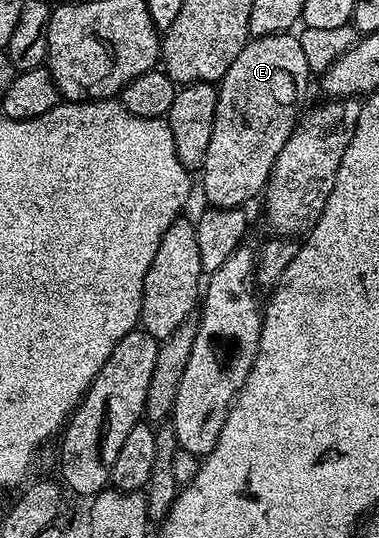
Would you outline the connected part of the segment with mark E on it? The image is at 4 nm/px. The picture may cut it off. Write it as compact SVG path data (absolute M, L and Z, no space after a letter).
M295 32L254 37L245 43L242 51L238 51L238 59L230 63L230 71L226 71L226 75L218 82L213 130L202 166L204 197L211 208L239 209L247 206L247 201L255 197L257 200L263 194L274 167L274 159L278 159L278 151L282 151L286 139L290 139L292 129L301 116L300 104L308 93L308 78L310 72Z

